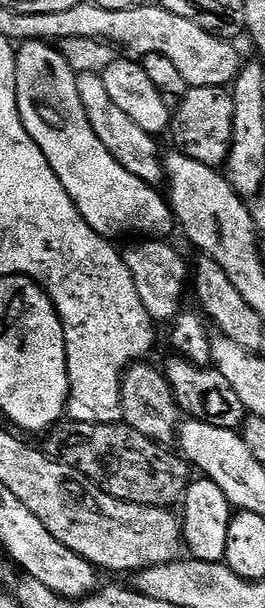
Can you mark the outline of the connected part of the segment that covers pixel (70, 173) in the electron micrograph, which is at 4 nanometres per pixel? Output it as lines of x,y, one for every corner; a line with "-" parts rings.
26,41
16,49
18,111
30,139
34,139
42,155
46,155
46,163
54,167
54,175
58,175
70,199
74,199
82,219
86,219
86,223
90,223
90,227
94,227
98,235
117,239
116,237
124,237
127,233
137,233
137,238
140,239
171,238
171,233
178,229
172,206
159,188
138,179
138,175
130,175
130,171
126,171
126,167
122,167
122,163
118,163
118,159
114,159
110,151
106,151
102,139
94,135
94,127
90,127
82,95
78,95
77,76
55,44
47,41

